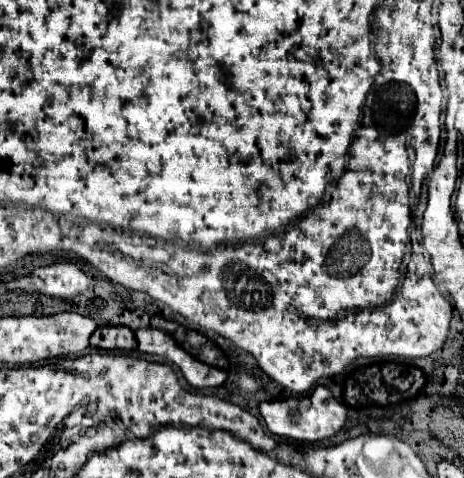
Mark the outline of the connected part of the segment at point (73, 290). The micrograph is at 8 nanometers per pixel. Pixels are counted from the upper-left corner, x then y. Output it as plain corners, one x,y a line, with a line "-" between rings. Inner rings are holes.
49,264
33,272
43,280
43,294
57,298
71,298
89,288
91,280
75,264

